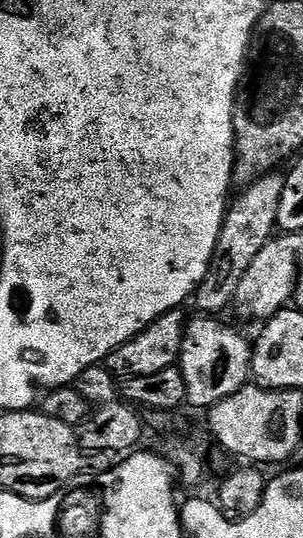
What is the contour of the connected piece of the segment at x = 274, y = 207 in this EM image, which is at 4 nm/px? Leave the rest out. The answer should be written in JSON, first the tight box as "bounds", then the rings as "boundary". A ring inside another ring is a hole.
{"bounds":[195,172,285,316],"boundary":[[[274,172],[262,174],[255,181],[248,183],[241,195],[230,201],[225,219],[219,232],[217,247],[213,253],[211,264],[207,268],[207,274],[197,285],[195,303],[202,315],[217,316],[234,305],[237,289],[247,276],[247,268],[251,268],[251,260],[259,256],[259,252],[265,247],[270,238],[274,237],[277,230],[277,217],[279,216],[279,196],[283,196],[283,184],[285,174]]]}

